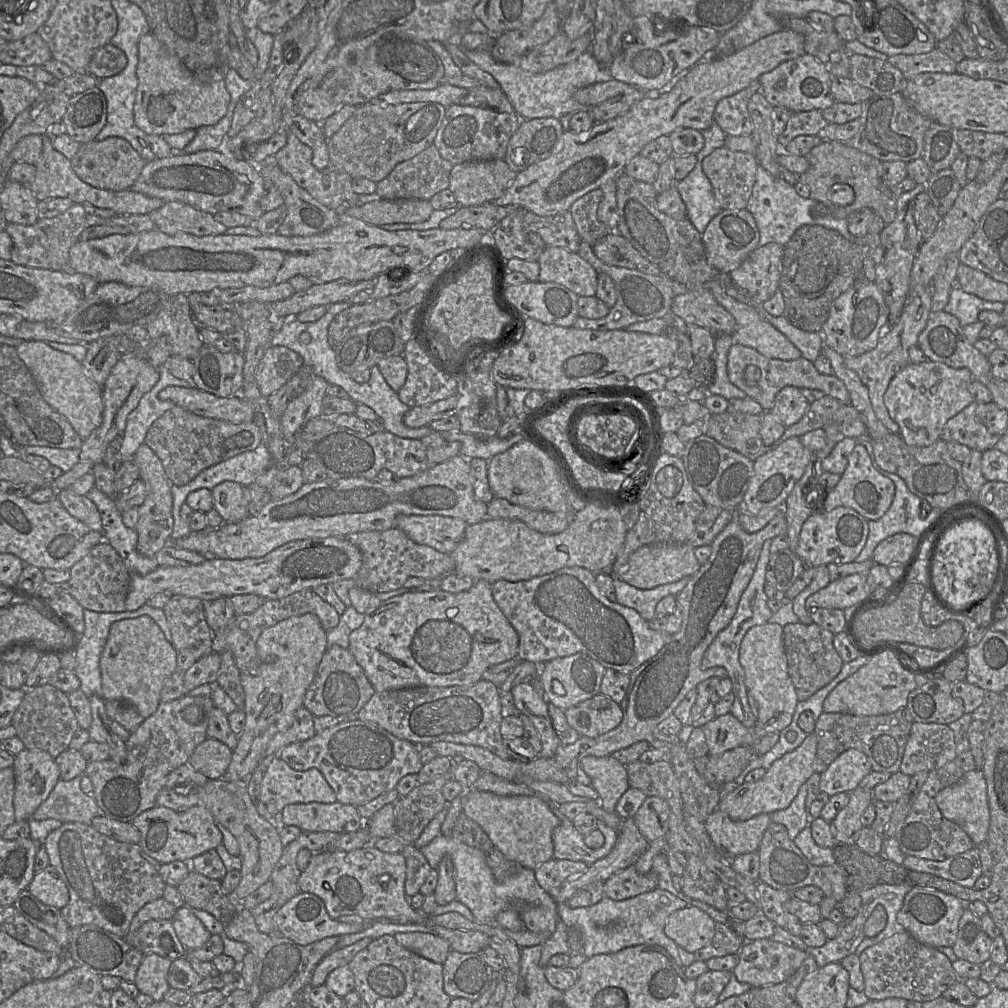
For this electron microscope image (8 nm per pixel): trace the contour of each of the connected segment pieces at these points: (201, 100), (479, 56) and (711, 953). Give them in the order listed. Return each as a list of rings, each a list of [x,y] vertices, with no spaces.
[[[152,33],[138,42],[138,85],[134,103],[134,122],[148,135],[177,134],[188,129],[214,125],[225,116],[230,94],[225,80],[205,81],[190,72]]]
[[[466,50],[464,54],[480,69],[495,78],[521,120],[554,117],[561,121],[565,130],[570,129],[569,123],[572,113],[579,110],[589,111],[592,108],[578,103],[574,99],[574,93],[580,88],[614,79],[610,73],[609,65],[599,63],[591,51],[585,52],[563,66],[539,74],[527,72],[513,64],[496,62],[490,50]]]
[[[716,923],[712,941],[693,953],[697,961],[737,954],[745,940],[729,924]]]

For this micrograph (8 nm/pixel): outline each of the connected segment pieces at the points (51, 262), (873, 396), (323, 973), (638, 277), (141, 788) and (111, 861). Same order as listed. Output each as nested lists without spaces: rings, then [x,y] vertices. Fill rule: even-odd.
[[[73,203],[65,212],[46,219],[38,219],[35,224],[22,225],[2,223],[3,228],[12,238],[13,247],[10,260],[18,265],[72,272],[70,266],[70,248],[79,241],[84,229],[95,225],[118,225],[127,228],[131,233],[150,231],[155,228],[149,214],[115,215],[105,218],[89,214],[82,204]]]
[[[931,286],[921,294],[911,294],[908,297],[897,321],[889,325],[883,332],[876,347],[858,356],[843,356],[845,365],[857,373],[863,384],[868,388],[869,397],[877,418],[887,429],[899,434],[899,425],[892,420],[884,403],[884,394],[893,377],[910,363],[909,349],[917,345],[918,337],[925,328],[932,313]]]
[[[363,938],[349,946],[333,950],[327,954],[315,967],[312,973],[311,986],[324,985],[328,975],[334,969],[348,965],[355,955],[366,948],[372,940],[371,938]]]
[[[581,240],[577,254],[587,261],[598,274],[607,274],[613,280],[615,283],[617,300],[605,317],[599,319],[578,317],[573,324],[575,328],[591,330],[626,329],[629,325],[636,322],[661,318],[671,313],[671,306],[674,298],[687,291],[684,284],[672,280],[664,274],[650,275],[634,269],[607,265],[597,258],[593,252],[592,246],[586,241]]]
[[[189,694],[171,702],[160,702],[157,710],[144,719],[125,742],[127,759],[124,763],[112,759],[89,762],[84,775],[92,781],[92,796],[101,815],[132,822],[138,815],[156,806],[156,798],[164,788],[166,776],[187,763],[194,749],[207,738],[206,728],[213,707],[210,696]]]
[[[73,822],[64,823],[52,831],[44,840],[43,847],[50,865],[57,870],[68,888],[69,902],[60,912],[70,927],[92,924],[125,938],[136,913],[148,902],[163,897],[166,883],[159,871],[141,856],[139,844],[119,842],[101,834],[91,825]]]

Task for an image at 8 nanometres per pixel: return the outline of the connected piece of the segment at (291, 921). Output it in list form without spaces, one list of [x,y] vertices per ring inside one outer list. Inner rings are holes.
[[[302,891],[287,901],[277,911],[274,921],[275,929],[279,934],[302,946],[327,937],[357,933],[367,926],[365,921],[363,924],[347,924],[332,919],[321,898],[315,894]]]

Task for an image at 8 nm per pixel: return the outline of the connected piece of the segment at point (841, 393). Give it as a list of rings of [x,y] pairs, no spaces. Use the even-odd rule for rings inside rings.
[[[732,344],[727,357],[727,373],[731,383],[757,401],[764,411],[771,411],[777,393],[786,386],[810,388],[823,392],[843,404],[852,405],[845,384],[834,375],[819,373],[814,364],[804,357],[795,360],[767,358],[752,347]]]

